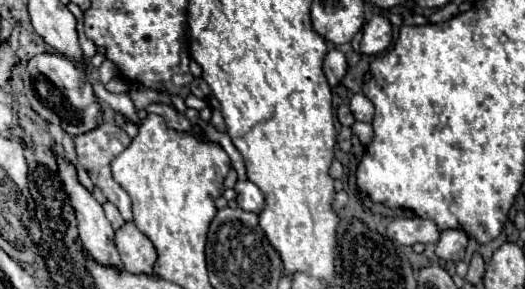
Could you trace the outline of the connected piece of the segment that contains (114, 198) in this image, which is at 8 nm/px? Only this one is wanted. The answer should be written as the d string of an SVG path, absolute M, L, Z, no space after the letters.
M101 121L101 125L97 125L97 129L93 129L93 133L85 133L81 137L75 137L75 147L77 147L77 161L81 163L81 167L89 173L93 185L97 189L101 189L101 193L107 197L107 201L111 201L121 217L125 221L133 221L133 209L131 209L131 201L129 201L129 195L125 193L125 189L121 189L121 185L117 185L117 181L113 179L113 173L111 173L111 161L115 157L119 157L131 143L131 137L121 129L117 127L115 123L107 123L107 121Z

